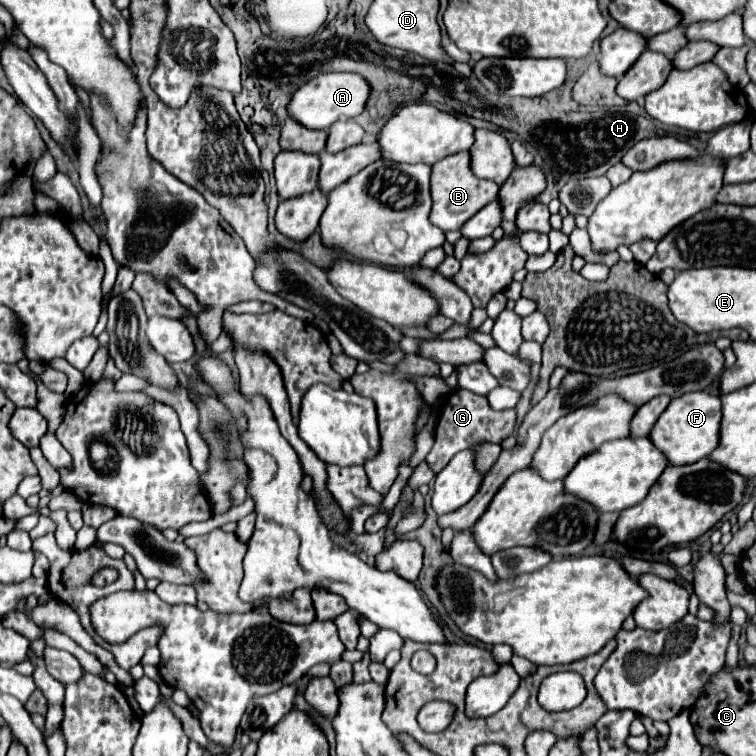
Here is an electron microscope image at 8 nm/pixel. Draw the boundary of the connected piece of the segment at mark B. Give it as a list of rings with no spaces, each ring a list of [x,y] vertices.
[[[458,152],[442,158],[432,166],[430,174],[430,196],[432,196],[432,212],[430,222],[438,228],[446,230],[460,230],[460,226],[472,218],[480,208],[484,208],[488,202],[496,200],[498,196],[498,184],[492,180],[480,180],[470,170],[470,154]]]

